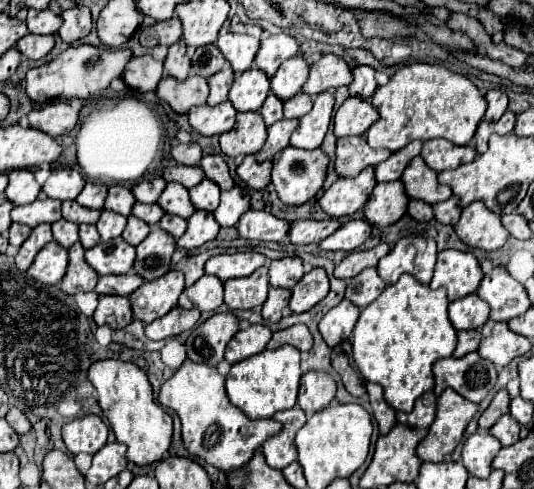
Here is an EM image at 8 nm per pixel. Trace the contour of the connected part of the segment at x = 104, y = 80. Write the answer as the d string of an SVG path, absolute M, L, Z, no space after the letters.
M94 45L68 47L48 65L44 63L26 73L26 93L36 103L46 103L46 101L58 99L58 97L90 99L90 97L102 93L110 85L112 79L118 79L130 59L132 59L130 49L102 49L102 47L94 47Z

